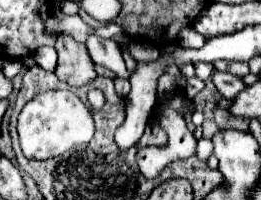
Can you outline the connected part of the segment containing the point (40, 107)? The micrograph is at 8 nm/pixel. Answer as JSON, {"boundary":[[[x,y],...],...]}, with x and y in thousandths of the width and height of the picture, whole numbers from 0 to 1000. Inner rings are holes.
{"boundary":[[[195,450],[103,510],[73,570],[65,650],[88,770],[134,800],[238,780],[241,760],[264,765],[272,740],[326,740],[364,660],[349,550],[280,460],[257,450]]]}

